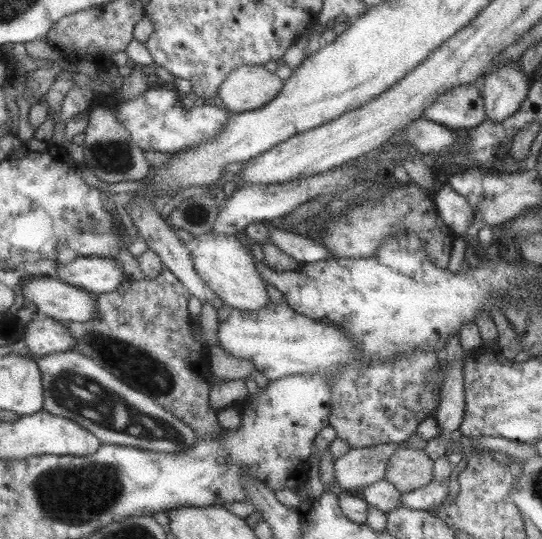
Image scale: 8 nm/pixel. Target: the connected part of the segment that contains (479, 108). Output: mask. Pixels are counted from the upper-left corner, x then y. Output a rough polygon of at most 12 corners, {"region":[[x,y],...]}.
{"region":[[469,84],[437,96],[423,117],[451,129],[487,119]]}

